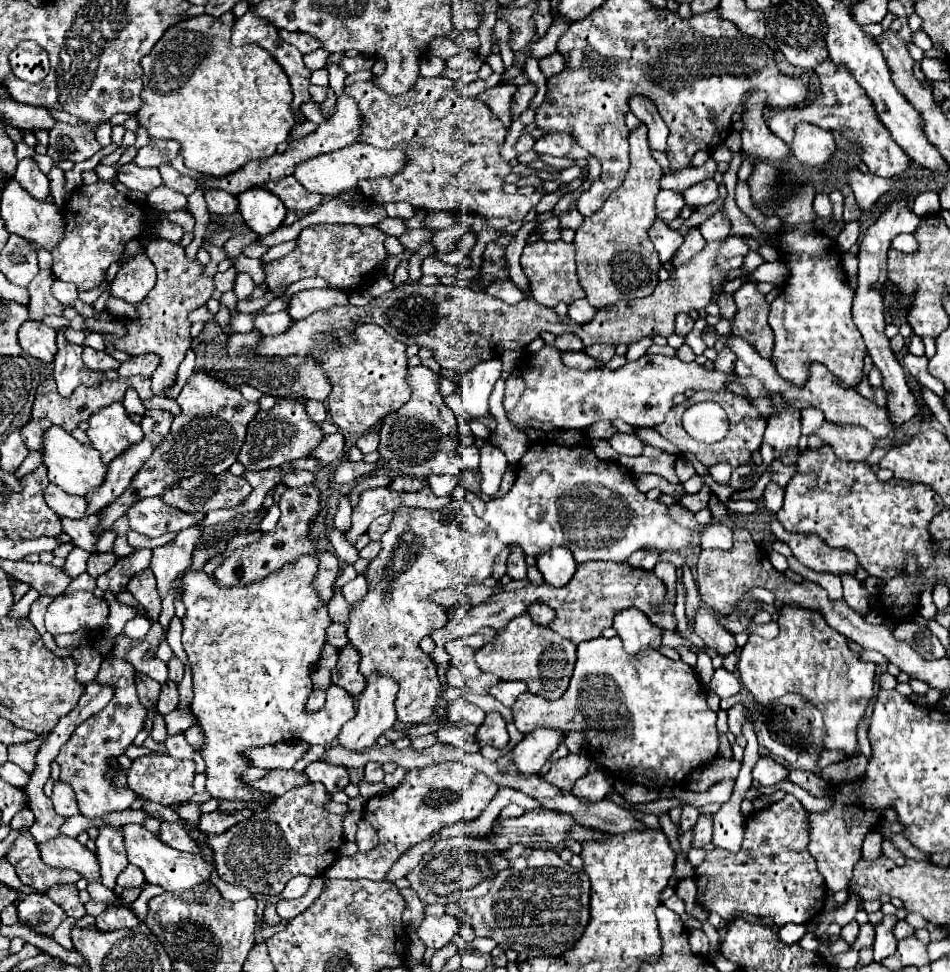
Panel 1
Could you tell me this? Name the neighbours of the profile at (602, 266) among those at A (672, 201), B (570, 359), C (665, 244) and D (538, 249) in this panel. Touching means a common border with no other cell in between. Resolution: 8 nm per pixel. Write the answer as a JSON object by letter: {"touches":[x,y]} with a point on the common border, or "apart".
{"A":{"touches":[655,204]},"B":"apart","C":{"touches":[652,242]},"D":{"touches":[576,270]}}

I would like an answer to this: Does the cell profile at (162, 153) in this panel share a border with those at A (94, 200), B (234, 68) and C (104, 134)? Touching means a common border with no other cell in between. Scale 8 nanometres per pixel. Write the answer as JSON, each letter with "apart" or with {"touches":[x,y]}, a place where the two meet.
{"A":"apart","B":{"touches":[168,139]},"C":"apart"}

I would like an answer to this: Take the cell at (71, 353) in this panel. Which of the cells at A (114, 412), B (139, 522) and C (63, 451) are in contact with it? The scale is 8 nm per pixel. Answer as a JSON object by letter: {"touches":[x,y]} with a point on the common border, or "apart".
{"A":"apart","B":"apart","C":"apart"}

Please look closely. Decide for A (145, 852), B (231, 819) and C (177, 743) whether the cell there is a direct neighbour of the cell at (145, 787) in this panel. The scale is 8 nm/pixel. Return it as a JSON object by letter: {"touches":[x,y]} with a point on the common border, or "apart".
{"A":"apart","B":"apart","C":{"touches":[178,758]}}

